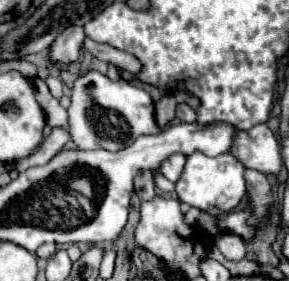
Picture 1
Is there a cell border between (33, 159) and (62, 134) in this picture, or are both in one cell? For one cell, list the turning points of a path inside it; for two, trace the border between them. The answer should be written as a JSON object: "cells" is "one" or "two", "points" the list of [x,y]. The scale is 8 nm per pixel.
{"cells":"one","points":[[48,152]]}

